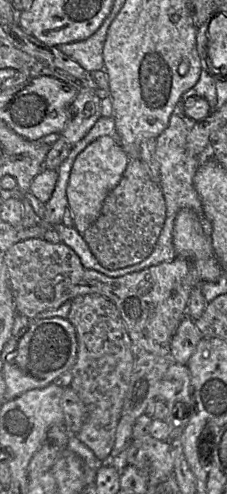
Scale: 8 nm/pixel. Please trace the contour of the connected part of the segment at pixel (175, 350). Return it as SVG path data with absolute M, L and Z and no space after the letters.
M186 315L171 338L171 359L179 364L187 365L198 343L203 337L195 321Z

